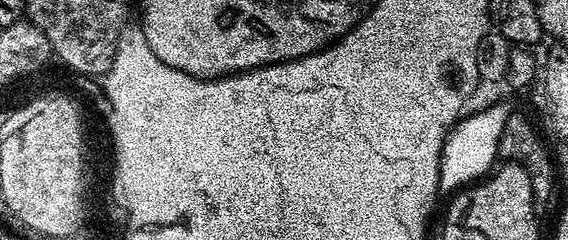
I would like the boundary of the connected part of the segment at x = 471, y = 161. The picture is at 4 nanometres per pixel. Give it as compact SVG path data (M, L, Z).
M499 102L487 107L481 112L462 117L447 133L442 146L441 162L439 163L438 184L440 193L453 194L488 175L496 165L497 154L501 143L505 122L513 114L505 102Z

